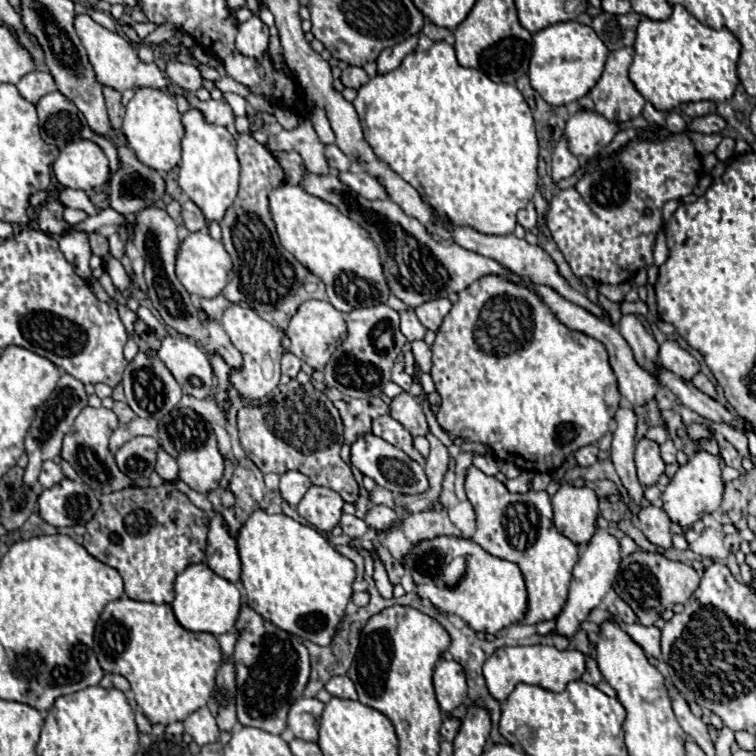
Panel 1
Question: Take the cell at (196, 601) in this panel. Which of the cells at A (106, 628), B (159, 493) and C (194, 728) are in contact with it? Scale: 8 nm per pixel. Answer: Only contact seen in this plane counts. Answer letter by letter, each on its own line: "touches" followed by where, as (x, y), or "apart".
A: touches (186, 628)
B: touches (178, 574)
C: apart

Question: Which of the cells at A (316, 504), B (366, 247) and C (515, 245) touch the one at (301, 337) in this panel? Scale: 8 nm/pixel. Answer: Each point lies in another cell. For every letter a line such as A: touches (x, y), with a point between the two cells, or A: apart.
A: apart
B: touches (334, 306)
C: apart

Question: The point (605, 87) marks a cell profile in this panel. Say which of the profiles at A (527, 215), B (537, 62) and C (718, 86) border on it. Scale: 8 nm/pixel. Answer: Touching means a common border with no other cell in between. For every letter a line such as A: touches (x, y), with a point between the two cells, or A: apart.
A: apart
B: touches (597, 79)
C: touches (631, 80)

